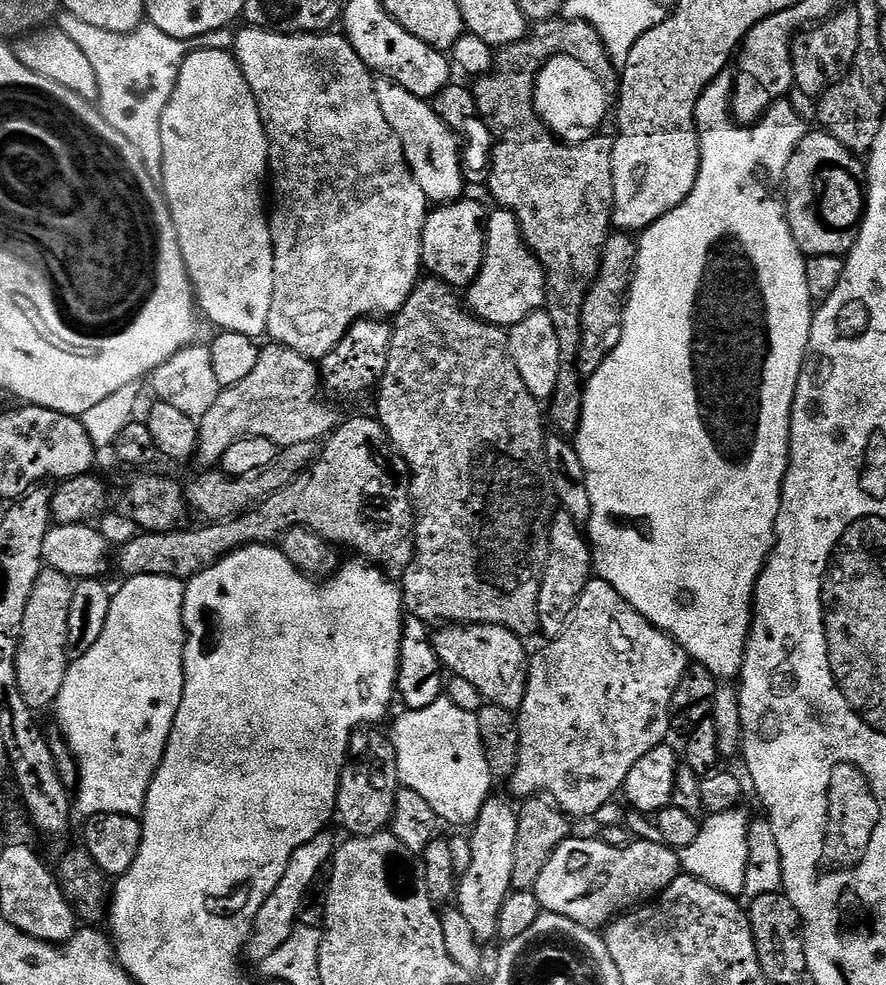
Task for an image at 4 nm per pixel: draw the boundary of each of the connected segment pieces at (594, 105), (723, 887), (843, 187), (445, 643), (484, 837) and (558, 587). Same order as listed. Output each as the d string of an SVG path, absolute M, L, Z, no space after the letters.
M552 56L549 61L547 61L543 66L541 67L537 77L536 81L534 83L534 101L533 101L533 107L536 116L538 119L544 123L546 128L552 132L552 134L559 140L567 144L580 144L583 141L586 141L590 139L592 136L594 136L600 129L600 124L603 122L605 116L606 116L606 108L610 104L607 104L606 102L606 90L602 86L601 82L598 80L596 76L596 72L593 69L590 69L580 62L574 60L574 58L570 58L568 56Z
M733 810L716 815L709 815L700 825L698 838L690 846L679 849L681 869L685 873L697 876L702 882L714 886L727 896L740 898L744 896L744 882L747 868L747 832L750 823L749 817L744 817L740 810Z
M823 130L809 131L796 144L782 177L782 203L788 229L805 257L838 256L851 252L856 243L866 203L866 168L838 138Z
M493 624L444 626L441 632L433 631L430 639L436 656L449 673L474 685L485 701L509 710L519 709L528 685L529 653L524 653L525 641L510 630Z
M489 798L481 808L477 820L471 825L468 845L468 862L458 880L458 891L454 900L460 903L458 911L476 940L486 940L497 935L496 923L499 911L507 900L512 887L512 855L514 854L514 834L518 812L504 800Z
M562 510L557 511L551 517L550 523L548 525L548 550L546 553L546 559L543 561L542 564L542 571L540 574L540 589L538 590L538 606L536 607L536 613L538 614L538 628L539 631L542 633L545 632L545 637L548 638L555 638L562 634L562 630L566 626L566 622L570 618L570 614L574 610L574 606L578 602L578 598L582 594L582 590L586 590L586 586L588 585L589 580L593 579L594 576L594 569L592 566L592 555L590 553L590 545L586 539L585 533L582 531L581 525L574 523L574 521L570 518L570 514L566 514Z

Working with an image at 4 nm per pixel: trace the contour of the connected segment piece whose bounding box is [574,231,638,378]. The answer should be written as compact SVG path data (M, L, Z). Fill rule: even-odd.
M617 231L609 235L602 246L600 269L594 277L582 306L580 319L580 349L574 357L574 367L581 377L593 376L602 362L618 346L620 327L624 324L624 306L636 266L637 241L629 233Z

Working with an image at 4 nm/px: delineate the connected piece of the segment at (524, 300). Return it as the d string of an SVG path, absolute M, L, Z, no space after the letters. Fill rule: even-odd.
M496 210L486 220L484 238L484 261L476 281L467 289L467 307L471 315L485 324L495 324L508 330L513 324L522 322L532 312L541 311L548 299L548 287L544 268L525 244L518 222L511 212Z

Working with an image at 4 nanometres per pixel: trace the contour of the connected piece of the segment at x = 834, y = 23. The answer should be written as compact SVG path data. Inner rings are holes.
M855 6L841 7L827 20L809 26L792 38L792 69L796 75L795 91L819 98L830 84L836 83L848 71L854 54L860 49L860 19Z

